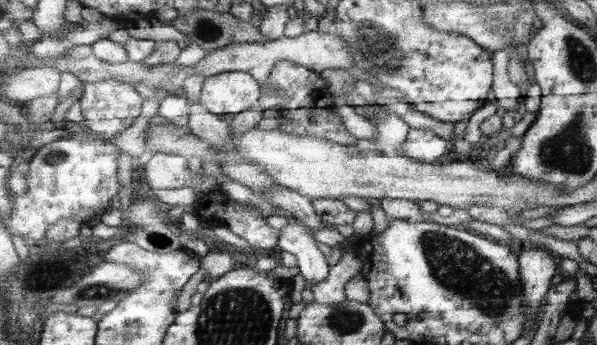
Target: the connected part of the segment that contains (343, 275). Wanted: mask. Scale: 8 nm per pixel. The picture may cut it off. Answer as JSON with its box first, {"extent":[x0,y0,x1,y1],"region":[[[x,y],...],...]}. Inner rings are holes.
{"extent":[311,249,362,304],"region":[[[356,249],[346,250],[337,264],[332,266],[330,275],[311,287],[314,301],[321,304],[340,304],[348,299],[346,286],[348,282],[362,271],[362,260]]]}

